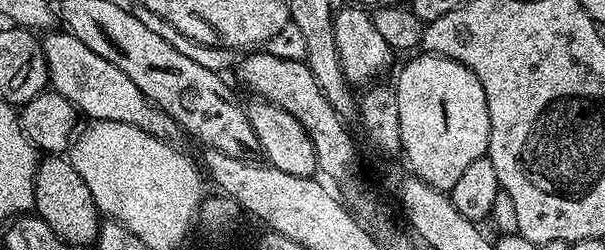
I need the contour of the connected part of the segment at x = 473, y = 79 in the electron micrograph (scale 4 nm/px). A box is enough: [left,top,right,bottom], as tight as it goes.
[396,55,490,190]

